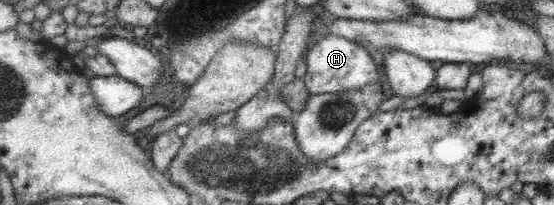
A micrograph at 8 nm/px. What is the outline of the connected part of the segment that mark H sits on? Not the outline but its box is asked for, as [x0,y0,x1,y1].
[302,34,383,95]

